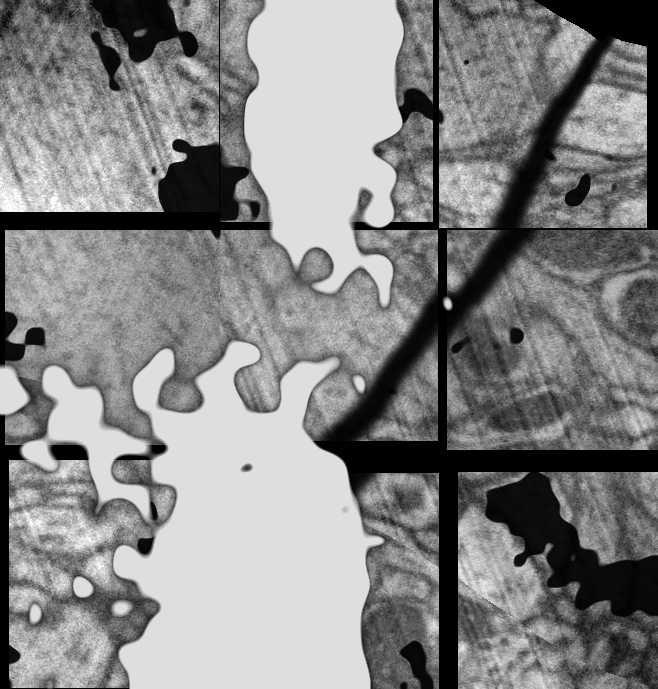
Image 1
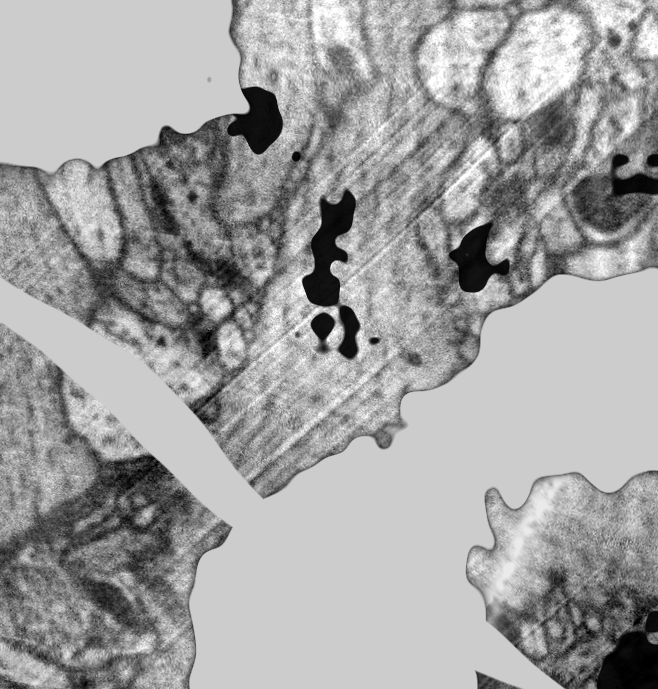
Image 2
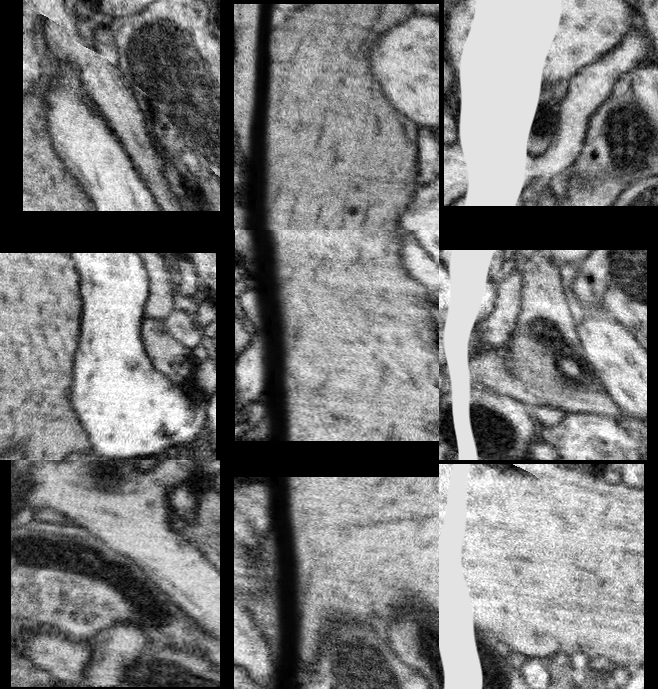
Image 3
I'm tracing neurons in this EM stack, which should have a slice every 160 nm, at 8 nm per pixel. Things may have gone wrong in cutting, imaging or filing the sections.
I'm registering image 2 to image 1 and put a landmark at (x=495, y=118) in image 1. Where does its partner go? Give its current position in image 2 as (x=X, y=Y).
(x=55, y=250)

